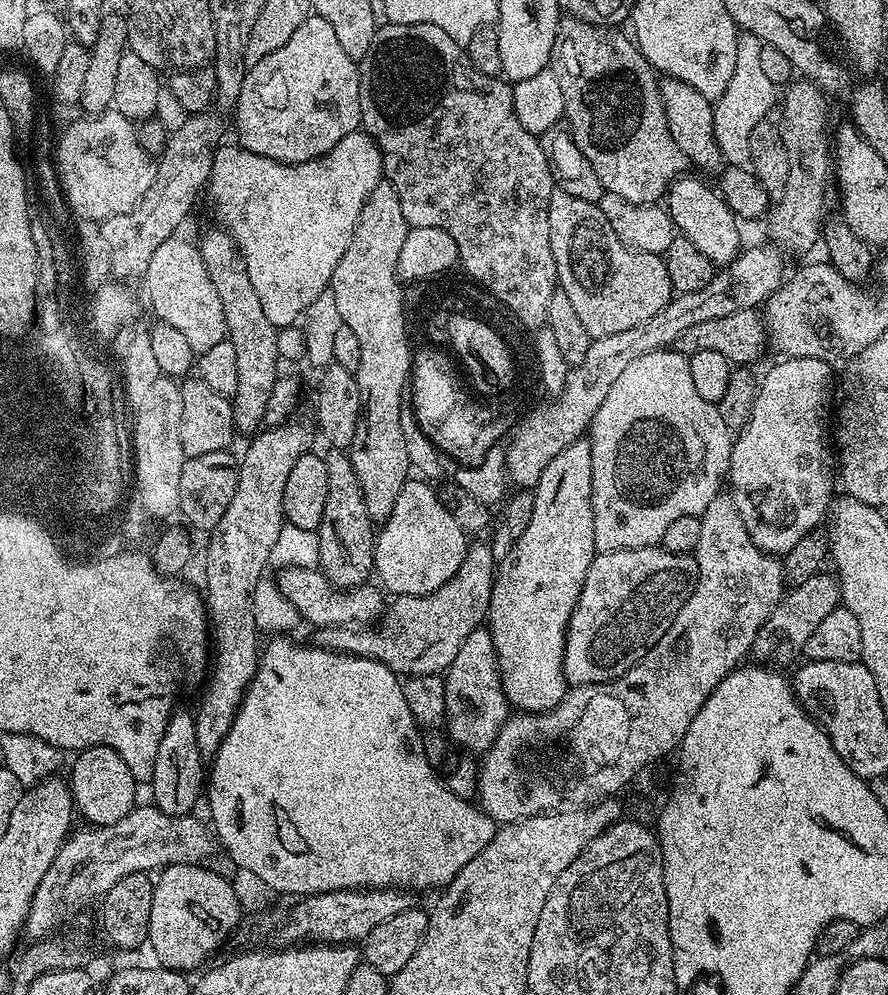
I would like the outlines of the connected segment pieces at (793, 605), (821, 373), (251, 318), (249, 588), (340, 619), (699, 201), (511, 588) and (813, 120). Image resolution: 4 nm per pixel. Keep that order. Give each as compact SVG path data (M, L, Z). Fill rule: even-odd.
M817 574L806 578L806 582L785 591L774 614L770 614L770 618L758 632L758 638L754 638L754 646L750 653L751 659L756 659L753 661L767 662L772 666L792 663L795 665L804 656L804 647L810 634L814 634L814 630L826 618L826 614L830 614L830 610L839 608L842 604L837 577L832 574L824 575Z
M795 356L785 357L778 362L761 377L751 418L733 441L728 486L732 488L731 498L751 541L764 553L783 556L806 533L815 531L823 523L831 505L834 494L832 486L836 483L834 452L830 447L836 374L833 374L833 367L827 360Z
M215 227L198 240L198 247L202 262L206 264L206 274L210 274L210 282L214 282L214 291L222 302L222 314L228 327L226 339L234 346L238 382L230 397L233 422L241 433L252 434L261 427L266 402L270 402L270 390L274 390L278 375L276 367L282 364L278 352L278 329L272 325L270 318L266 318L266 310L262 310L258 290L254 290L254 282L250 282L250 274L232 236L223 227Z
M293 415L283 424L265 427L249 439L253 440L249 442L244 457L241 455L238 460L240 470L238 490L234 490L234 498L230 498L230 506L226 506L226 514L222 514L222 522L218 522L218 526L213 528L207 537L209 540L208 553L204 556L205 589L203 588L203 591L206 593L206 611L210 617L210 628L214 633L214 659L210 664L210 675L203 685L205 688L200 696L200 705L194 708L196 718L194 735L198 738L198 750L205 758L215 756L226 734L230 734L230 726L234 726L234 718L256 673L258 629L254 622L252 595L262 582L263 576L260 575L263 574L264 567L269 567L274 542L278 542L278 534L286 523L282 506L282 494L286 494L286 478L290 478L290 470L294 470L294 462L298 462L298 458L305 452L313 451L312 443L318 440L318 429L313 417L300 415Z
M282 568L275 574L276 589L290 606L298 610L300 619L305 625L313 624L313 629L372 626L386 611L386 600L383 600L385 597L381 589L371 588L373 586L371 583L365 582L358 588L341 590L332 587L332 583L324 577L324 573L316 568Z
M682 174L673 180L666 193L666 207L676 231L686 237L714 266L723 266L735 260L742 251L740 244L741 221L730 210L715 187L703 184L696 176Z
M581 438L566 446L566 450L555 456L546 470L542 470L542 478L538 478L534 491L536 501L530 526L526 526L526 534L511 541L512 549L499 561L486 627L494 638L500 677L509 705L520 712L549 712L570 690L568 679L564 677L564 643L572 611L586 582L586 570L590 570L590 562L597 554L594 542L596 515L592 509L591 443Z
M796 78L783 89L782 103L778 108L778 127L782 146L786 146L790 171L782 198L775 201L771 209L772 221L768 224L768 232L775 247L788 254L793 252L796 256L806 255L822 240L824 195L828 192L828 180L830 184L830 171L834 164L830 157L830 136L824 133L828 128L828 100L829 97L818 85Z

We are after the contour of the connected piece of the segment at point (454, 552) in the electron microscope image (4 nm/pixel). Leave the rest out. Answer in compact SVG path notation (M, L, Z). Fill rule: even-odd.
M420 478L406 481L390 518L375 533L374 576L381 580L383 591L392 592L393 597L425 596L438 590L454 578L468 552L469 537L454 522L454 514L442 506L439 491L431 486Z

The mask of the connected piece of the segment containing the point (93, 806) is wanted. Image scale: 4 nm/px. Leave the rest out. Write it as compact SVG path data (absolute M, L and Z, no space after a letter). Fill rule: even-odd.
M94 744L91 748L85 748L75 753L76 761L72 764L72 803L75 811L80 812L88 819L92 826L105 828L114 822L122 822L126 814L137 807L136 788L138 782L130 774L130 766L118 758L114 750L110 750L101 744Z

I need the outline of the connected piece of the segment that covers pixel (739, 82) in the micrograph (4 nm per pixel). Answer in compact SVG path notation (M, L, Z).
M743 33L736 41L736 65L734 74L730 77L730 86L726 86L726 94L718 98L712 105L714 114L714 138L718 142L723 163L728 166L744 166L752 159L752 135L760 123L769 115L768 111L775 109L778 104L778 85L770 82L766 69L762 67L762 50L765 44L754 34Z

